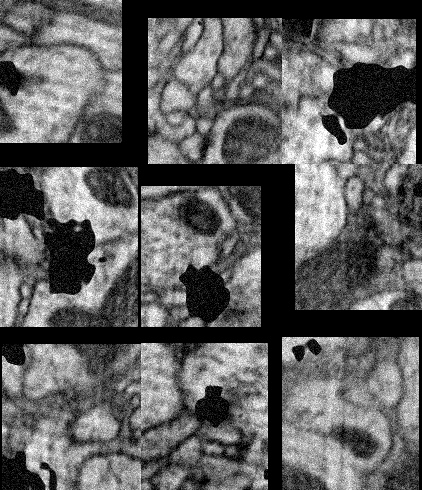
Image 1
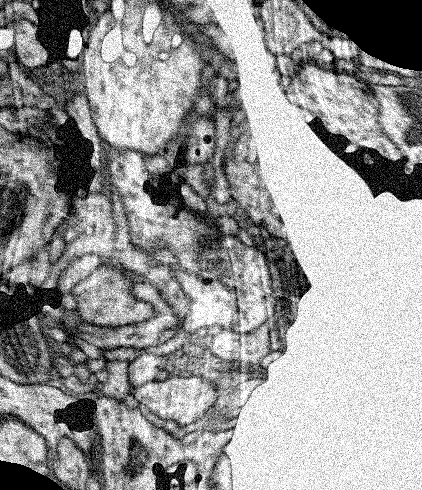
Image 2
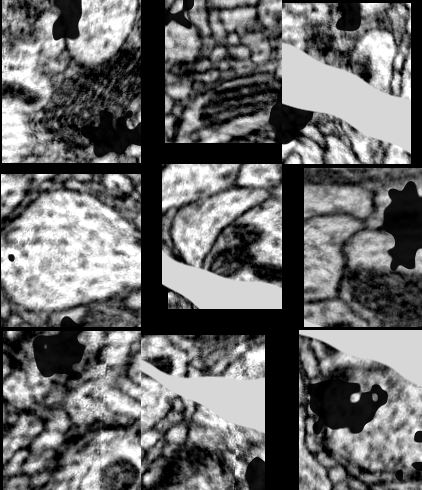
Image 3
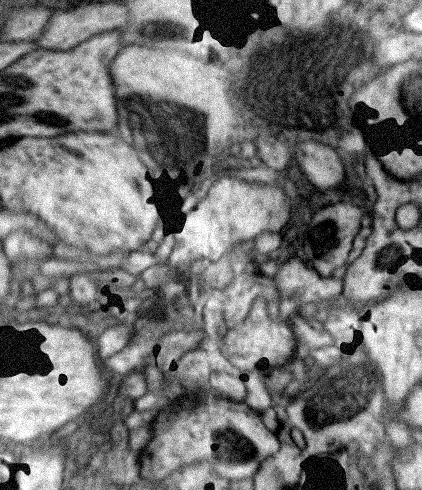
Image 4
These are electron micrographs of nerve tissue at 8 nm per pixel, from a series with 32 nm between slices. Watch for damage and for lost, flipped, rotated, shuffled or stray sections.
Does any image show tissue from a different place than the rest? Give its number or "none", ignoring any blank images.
none

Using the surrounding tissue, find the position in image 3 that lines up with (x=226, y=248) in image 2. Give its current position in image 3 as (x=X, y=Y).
(x=200, y=440)

